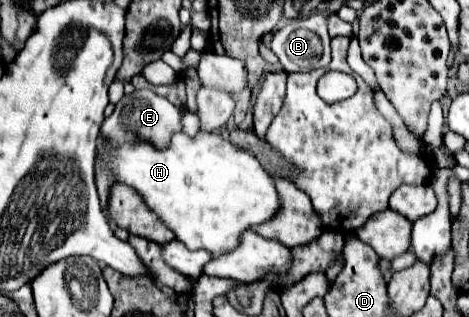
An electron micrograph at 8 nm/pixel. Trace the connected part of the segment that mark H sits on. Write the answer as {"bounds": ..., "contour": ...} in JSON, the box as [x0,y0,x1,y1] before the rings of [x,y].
{"bounds":[97,131,281,255],"contour":[[[199,131],[195,137],[175,133],[163,151],[147,141],[123,143],[117,149],[99,135],[97,147],[107,147],[103,169],[141,193],[145,203],[189,249],[205,249],[213,255],[229,253],[247,229],[269,221],[281,209],[273,177],[249,151],[235,147],[219,133]]]}

